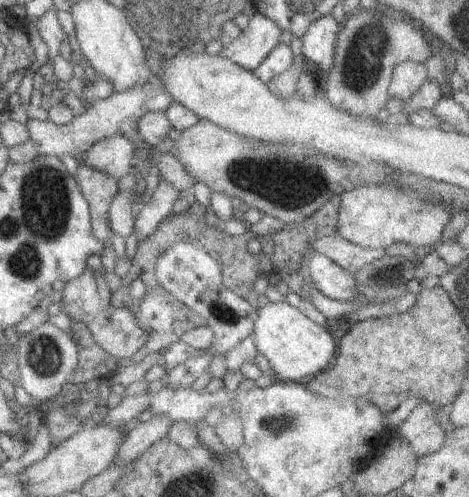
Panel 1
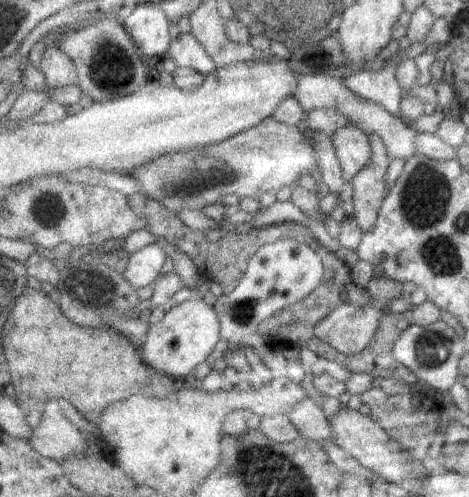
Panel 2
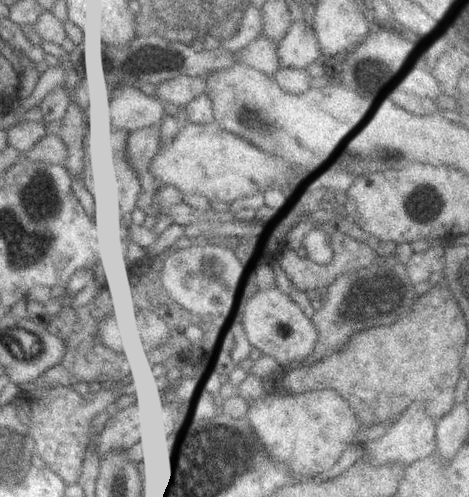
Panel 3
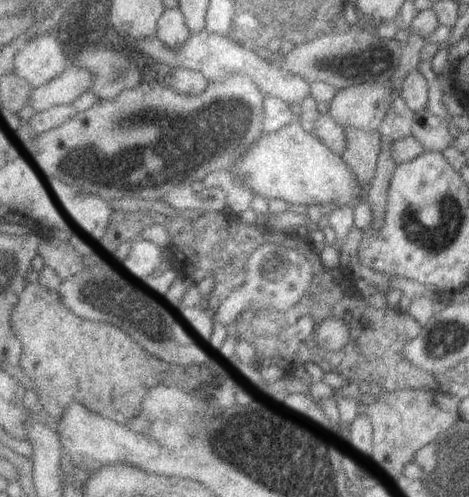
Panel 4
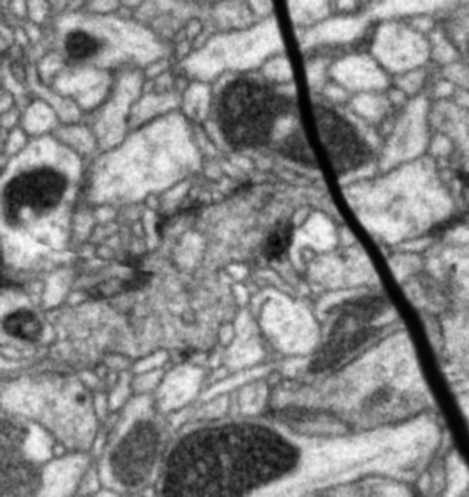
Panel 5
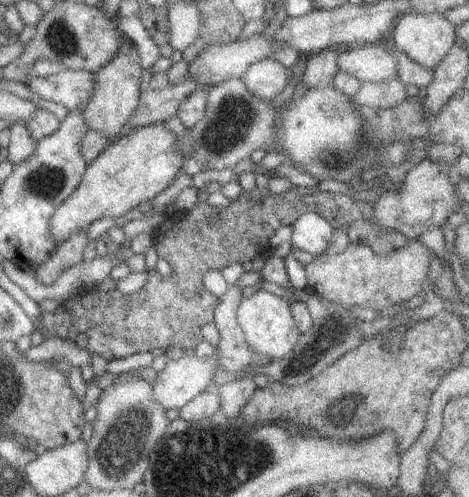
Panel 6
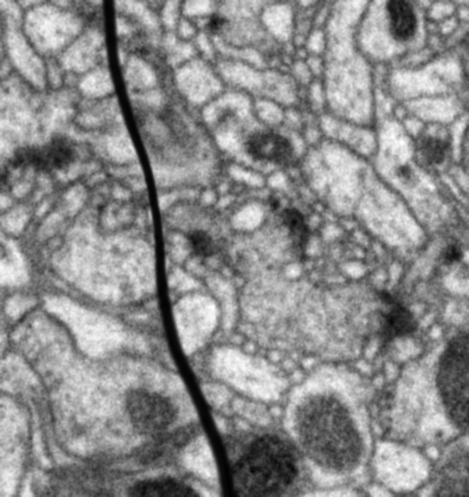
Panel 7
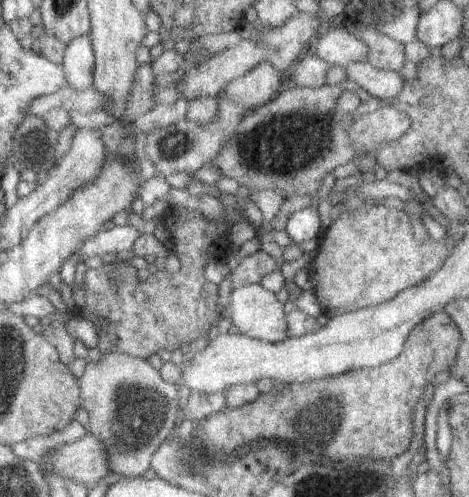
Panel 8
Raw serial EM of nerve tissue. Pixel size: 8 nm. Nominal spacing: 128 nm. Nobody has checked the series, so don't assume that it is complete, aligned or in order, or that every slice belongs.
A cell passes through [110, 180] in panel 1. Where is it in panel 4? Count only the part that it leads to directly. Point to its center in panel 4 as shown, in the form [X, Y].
[363, 152]

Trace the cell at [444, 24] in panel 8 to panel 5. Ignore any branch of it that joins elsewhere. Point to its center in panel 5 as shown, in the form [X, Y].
[397, 48]

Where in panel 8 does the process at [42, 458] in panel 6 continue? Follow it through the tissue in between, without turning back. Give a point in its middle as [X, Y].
[87, 461]

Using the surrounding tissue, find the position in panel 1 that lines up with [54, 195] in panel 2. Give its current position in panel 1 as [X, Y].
[414, 195]

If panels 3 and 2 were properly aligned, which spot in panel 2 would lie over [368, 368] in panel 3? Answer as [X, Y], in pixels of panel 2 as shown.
[102, 373]

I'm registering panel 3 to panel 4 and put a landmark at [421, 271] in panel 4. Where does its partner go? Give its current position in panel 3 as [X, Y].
[36, 268]

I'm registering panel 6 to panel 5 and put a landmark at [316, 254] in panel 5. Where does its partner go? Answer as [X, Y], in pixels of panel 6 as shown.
[310, 262]

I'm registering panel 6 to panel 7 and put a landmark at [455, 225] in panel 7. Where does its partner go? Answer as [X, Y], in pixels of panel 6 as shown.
[7, 224]

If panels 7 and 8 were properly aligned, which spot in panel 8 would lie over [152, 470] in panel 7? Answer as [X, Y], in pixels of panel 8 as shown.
[328, 473]

